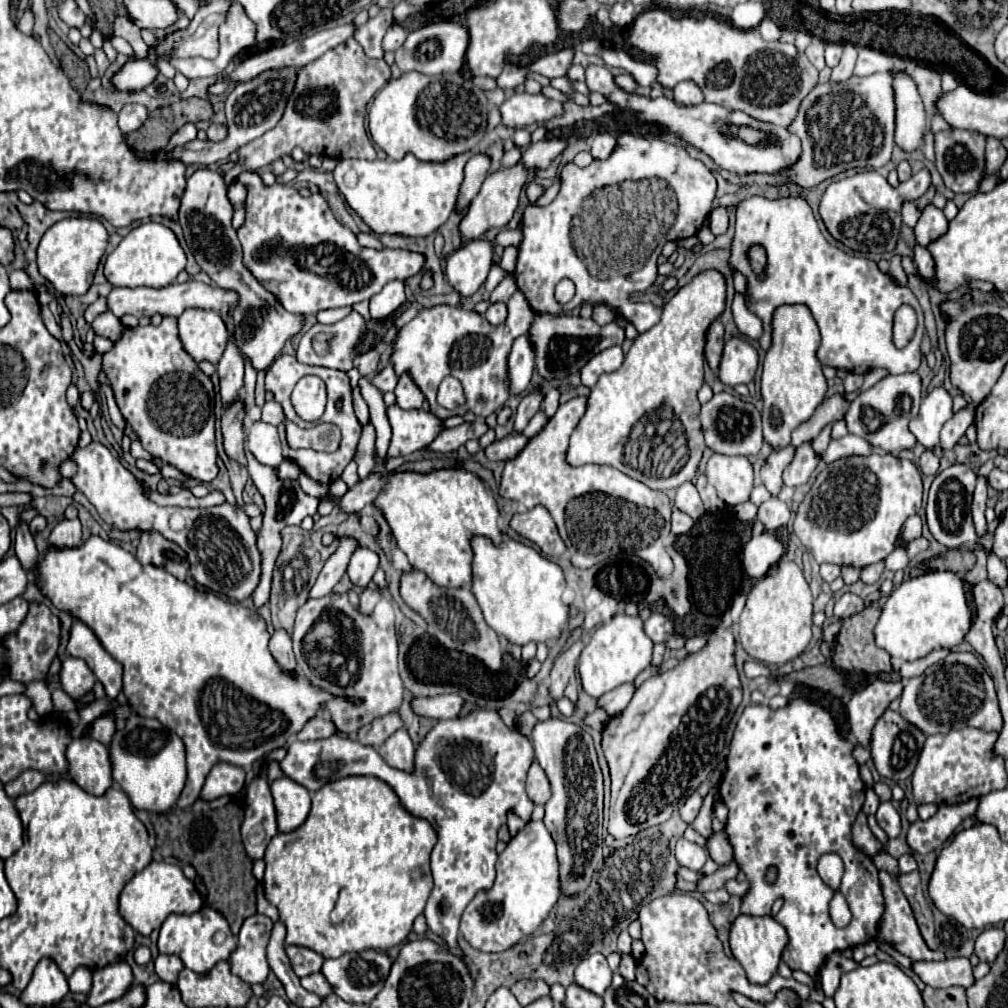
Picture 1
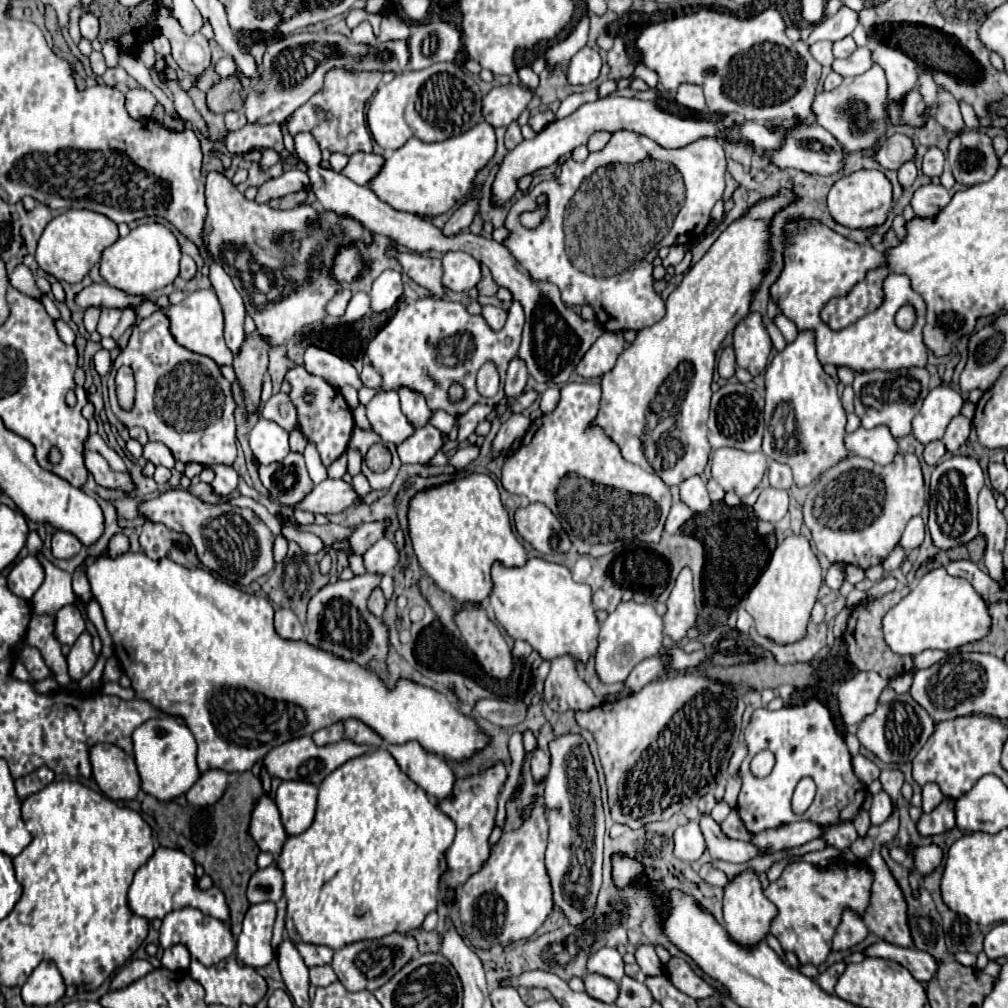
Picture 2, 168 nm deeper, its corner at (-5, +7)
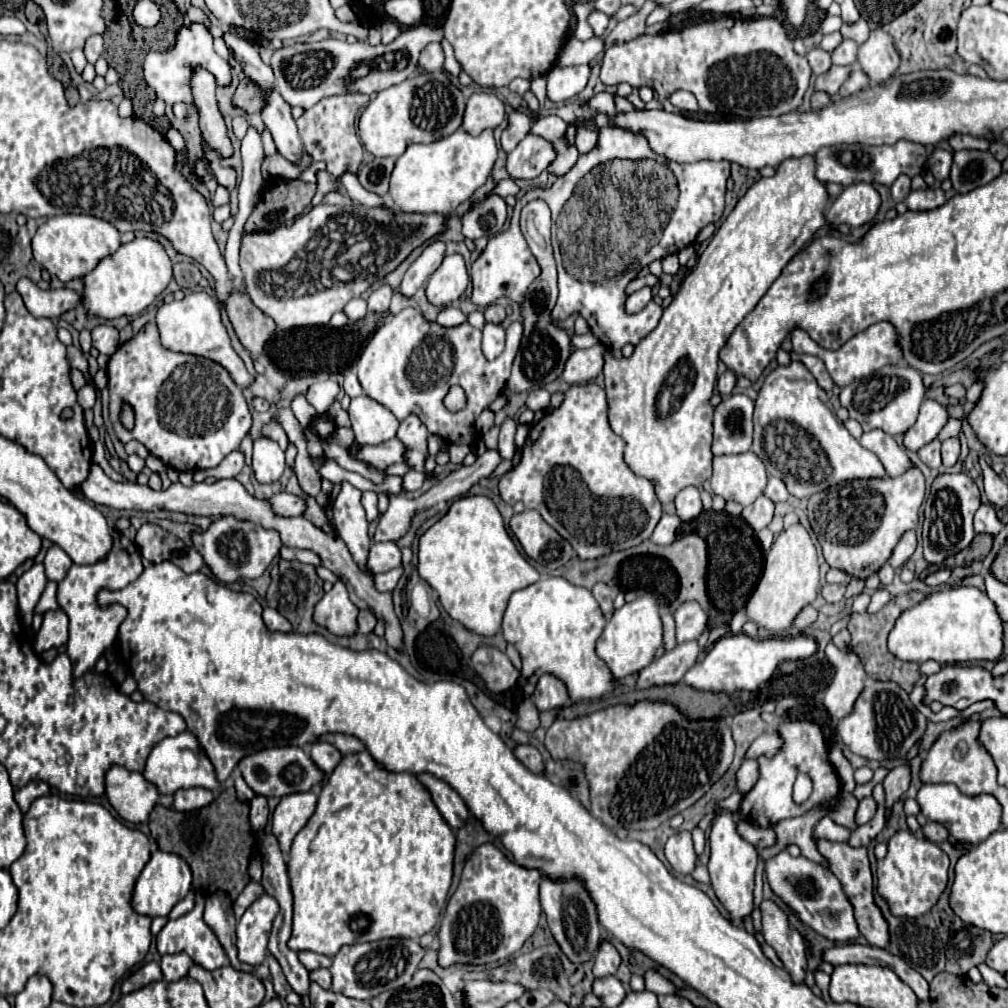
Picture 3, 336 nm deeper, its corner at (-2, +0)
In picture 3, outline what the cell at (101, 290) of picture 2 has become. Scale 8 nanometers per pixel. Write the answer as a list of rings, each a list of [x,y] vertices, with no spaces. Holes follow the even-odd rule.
[[[21,278],[17,282],[17,292],[21,294],[25,308],[37,316],[37,318],[57,318],[65,310],[77,308],[81,304],[81,296],[73,290],[61,288],[61,290],[41,290],[35,282],[29,278]]]

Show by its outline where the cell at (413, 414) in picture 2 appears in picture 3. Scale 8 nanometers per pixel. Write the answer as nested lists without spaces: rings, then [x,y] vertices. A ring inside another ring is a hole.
[[[411,414],[409,418],[405,418],[405,422],[401,422],[397,438],[401,440],[401,444],[407,448],[403,452],[403,462],[417,472],[423,472],[425,466],[425,458],[427,458],[427,428],[425,424]]]

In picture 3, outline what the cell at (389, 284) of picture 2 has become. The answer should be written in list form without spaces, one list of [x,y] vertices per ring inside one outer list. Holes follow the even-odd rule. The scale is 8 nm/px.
[[[383,284],[381,288],[377,288],[375,292],[371,292],[369,296],[369,310],[371,312],[387,312],[389,310],[389,302],[391,302],[391,296],[393,296],[393,290],[391,286]]]

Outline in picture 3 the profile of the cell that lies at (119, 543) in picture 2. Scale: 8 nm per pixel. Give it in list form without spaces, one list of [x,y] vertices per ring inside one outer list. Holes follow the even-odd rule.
[[[113,534],[113,538],[115,538],[113,550],[109,552],[109,556],[105,560],[101,560],[97,564],[89,564],[89,566],[73,564],[69,568],[67,576],[63,578],[63,582],[59,582],[57,602],[59,602],[59,608],[69,618],[67,654],[71,658],[75,678],[81,678],[85,672],[93,670],[95,662],[105,652],[105,646],[111,646],[115,642],[117,630],[127,616],[127,610],[121,604],[109,604],[109,606],[101,608],[97,602],[97,594],[101,590],[121,590],[127,584],[131,584],[133,580],[137,580],[143,572],[141,554],[139,554],[137,544],[127,540],[121,534]]]

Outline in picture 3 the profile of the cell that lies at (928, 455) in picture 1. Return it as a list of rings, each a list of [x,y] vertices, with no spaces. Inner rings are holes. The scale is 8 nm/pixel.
[[[933,440],[929,444],[925,444],[917,456],[931,468],[939,468],[941,466],[941,456],[939,456],[939,450],[941,450],[941,442],[939,440]]]

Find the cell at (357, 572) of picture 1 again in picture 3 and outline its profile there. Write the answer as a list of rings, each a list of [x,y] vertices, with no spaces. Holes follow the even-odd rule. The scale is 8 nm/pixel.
[[[373,542],[367,564],[373,574],[397,568],[401,566],[401,550],[395,542]]]

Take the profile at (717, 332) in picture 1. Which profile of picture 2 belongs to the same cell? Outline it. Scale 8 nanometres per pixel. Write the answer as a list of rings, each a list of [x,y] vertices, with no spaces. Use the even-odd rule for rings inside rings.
[[[724,347],[722,355],[718,359],[718,373],[720,377],[728,379],[734,375],[734,367],[736,367],[736,359],[734,359],[734,349],[732,347]]]

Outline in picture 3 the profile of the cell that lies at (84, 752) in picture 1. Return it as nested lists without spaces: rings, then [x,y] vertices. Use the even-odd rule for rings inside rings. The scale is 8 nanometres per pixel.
[[[113,766],[105,778],[105,786],[111,806],[123,820],[131,824],[147,822],[159,798],[155,784],[145,780],[141,772],[129,772],[123,766]]]

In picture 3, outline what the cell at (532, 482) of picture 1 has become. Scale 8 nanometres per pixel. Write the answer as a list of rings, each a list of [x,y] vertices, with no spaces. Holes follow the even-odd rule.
[[[595,382],[571,386],[565,392],[563,408],[551,410],[531,428],[523,446],[521,462],[499,480],[499,492],[507,504],[521,500],[525,508],[539,510],[549,526],[553,526],[583,560],[641,544],[655,530],[663,514],[661,504],[653,494],[653,484],[645,478],[633,476],[629,466],[623,462],[625,440],[611,430],[607,410],[605,390],[601,386]]]

